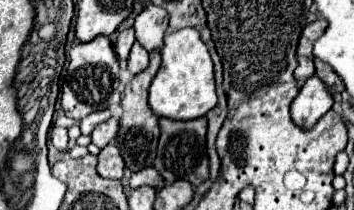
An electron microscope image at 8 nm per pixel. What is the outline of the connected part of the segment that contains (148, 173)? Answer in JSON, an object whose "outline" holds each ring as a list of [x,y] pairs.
{"outline":[[[146,167],[138,173],[132,173],[132,177],[130,177],[130,187],[132,189],[142,187],[142,185],[150,185],[158,191],[164,185],[164,179],[162,179],[162,175],[158,175],[158,171],[154,167]]]}

